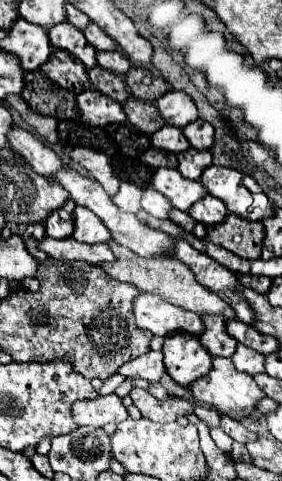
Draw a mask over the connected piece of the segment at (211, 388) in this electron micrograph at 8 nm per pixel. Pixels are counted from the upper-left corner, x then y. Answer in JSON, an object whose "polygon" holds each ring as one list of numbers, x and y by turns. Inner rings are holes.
{"polygon":[[215,357,213,359,213,369,205,377,197,379,189,387,189,391,191,391,191,395,193,395,195,401,207,403,207,405,219,409,223,415,229,415,235,421,241,421,241,419,249,417,251,411,255,409,255,405,265,397,265,393,259,389,259,385,255,383,255,379,251,375,247,375,247,373,237,371,233,367,233,361,227,359,227,357]]}

